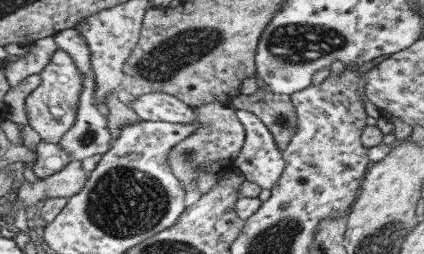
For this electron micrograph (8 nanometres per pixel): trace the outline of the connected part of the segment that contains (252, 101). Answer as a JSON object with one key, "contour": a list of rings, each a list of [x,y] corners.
{"contour":[[[267,88],[258,89],[249,97],[234,98],[230,105],[234,105],[237,110],[254,112],[272,133],[276,148],[280,151],[284,151],[292,141],[297,115],[289,95],[278,94]]]}

